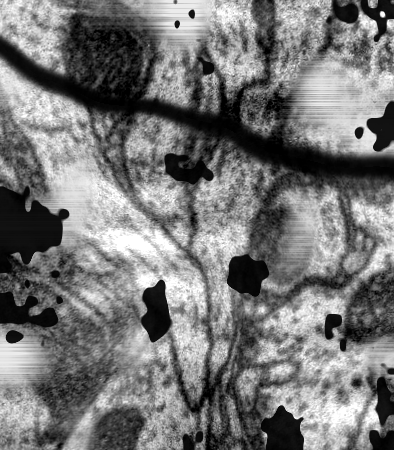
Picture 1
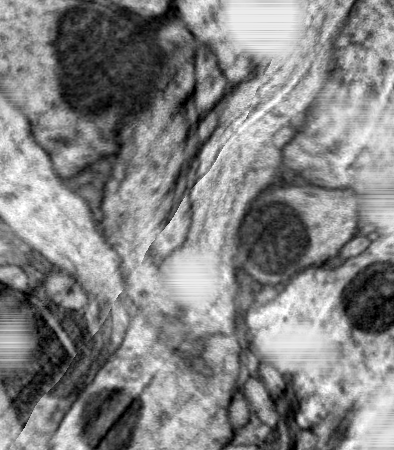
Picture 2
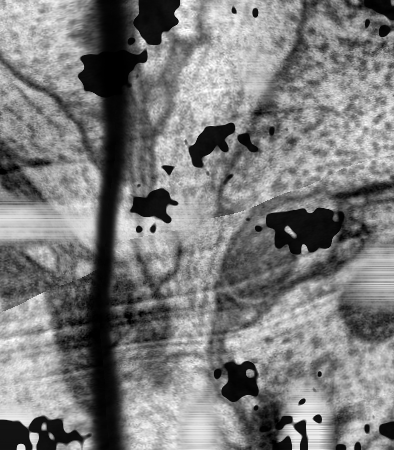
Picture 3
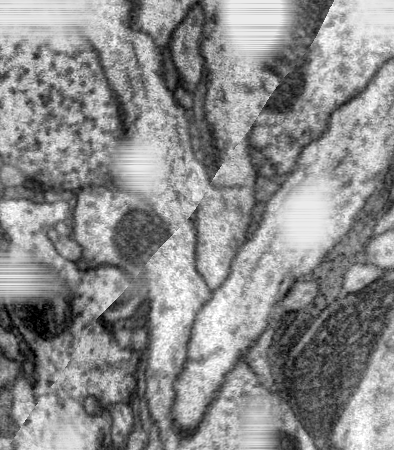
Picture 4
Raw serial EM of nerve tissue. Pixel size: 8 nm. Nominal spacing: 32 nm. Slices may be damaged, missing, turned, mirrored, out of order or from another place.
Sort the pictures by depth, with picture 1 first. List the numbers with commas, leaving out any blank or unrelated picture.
1, 4, 2, 3

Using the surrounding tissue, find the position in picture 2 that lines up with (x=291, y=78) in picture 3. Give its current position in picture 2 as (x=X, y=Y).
(x=353, y=33)

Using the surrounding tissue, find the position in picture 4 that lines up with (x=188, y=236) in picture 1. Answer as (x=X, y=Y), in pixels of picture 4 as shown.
(x=208, y=274)

